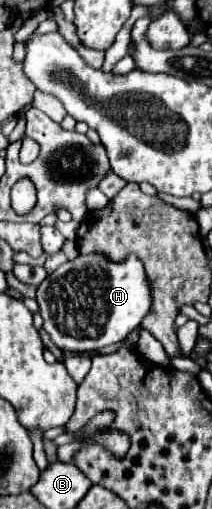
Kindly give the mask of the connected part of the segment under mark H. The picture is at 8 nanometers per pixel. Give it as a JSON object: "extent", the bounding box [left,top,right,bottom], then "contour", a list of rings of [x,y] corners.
{"extent":[37,252,151,350],"contour":[[[95,252],[61,264],[37,288],[43,328],[61,350],[99,350],[121,342],[135,330],[151,308],[151,284],[137,256],[129,254],[123,262],[113,262]]]}

